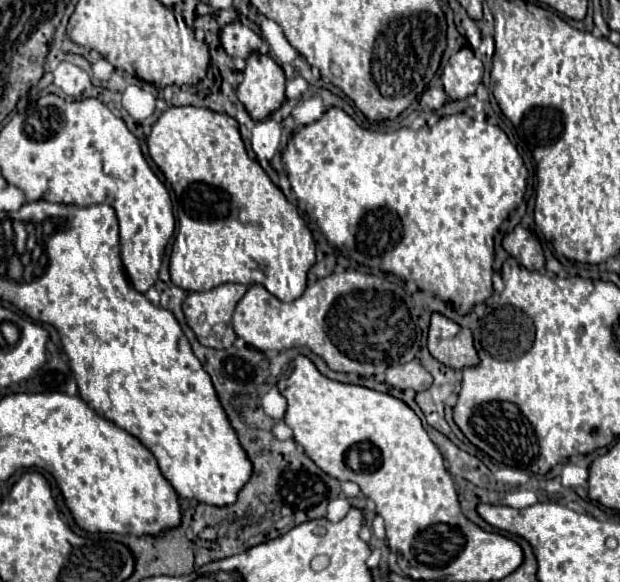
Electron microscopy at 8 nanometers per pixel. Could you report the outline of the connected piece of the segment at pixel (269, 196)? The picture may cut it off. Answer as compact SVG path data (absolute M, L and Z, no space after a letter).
M171 106L153 124L147 138L149 156L171 182L179 200L177 236L171 252L171 280L185 292L211 290L219 284L261 284L283 302L297 300L307 282L307 270L315 264L315 240L297 208L271 182L257 160L247 156L237 120L209 108Z

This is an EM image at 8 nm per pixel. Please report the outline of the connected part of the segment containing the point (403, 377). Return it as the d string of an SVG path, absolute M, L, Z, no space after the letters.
M411 360L407 364L399 364L399 366L389 366L385 372L385 382L389 386L395 388L413 388L415 392L427 390L433 382L431 374L421 366L419 360Z

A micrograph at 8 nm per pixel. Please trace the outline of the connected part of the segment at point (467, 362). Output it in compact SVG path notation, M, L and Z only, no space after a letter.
M439 312L431 316L427 348L433 358L455 370L479 364L471 330L459 326L457 322L449 320Z

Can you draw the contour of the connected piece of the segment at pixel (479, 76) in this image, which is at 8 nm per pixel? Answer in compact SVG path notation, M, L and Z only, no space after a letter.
M461 48L453 54L441 74L445 92L453 100L463 100L475 94L475 88L483 80L483 64L469 48Z

